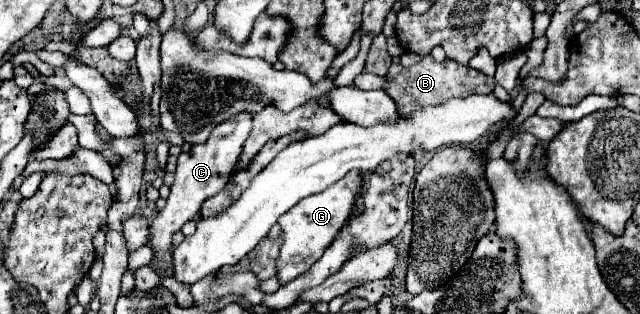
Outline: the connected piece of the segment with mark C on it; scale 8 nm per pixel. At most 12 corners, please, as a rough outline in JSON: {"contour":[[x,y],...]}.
{"contour":[[252,113],[218,123],[178,155],[166,207],[150,223],[160,277],[172,235],[226,187]]}

